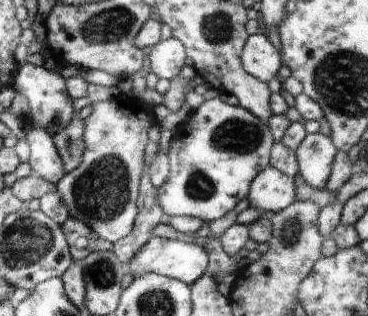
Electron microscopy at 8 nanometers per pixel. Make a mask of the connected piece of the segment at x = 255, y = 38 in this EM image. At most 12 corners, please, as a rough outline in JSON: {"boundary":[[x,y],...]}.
{"boundary":[[261,33],[249,37],[245,70],[263,82],[283,66],[280,53]]}

